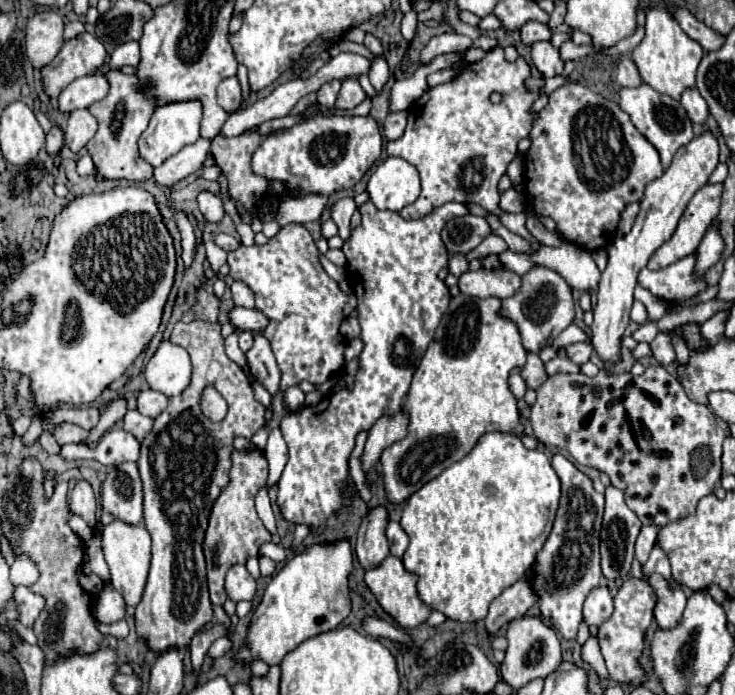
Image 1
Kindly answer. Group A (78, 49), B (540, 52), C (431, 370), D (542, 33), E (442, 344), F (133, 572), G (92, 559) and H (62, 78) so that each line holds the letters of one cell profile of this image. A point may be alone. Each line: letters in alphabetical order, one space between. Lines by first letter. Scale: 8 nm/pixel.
A H
B
C E
D
F
G

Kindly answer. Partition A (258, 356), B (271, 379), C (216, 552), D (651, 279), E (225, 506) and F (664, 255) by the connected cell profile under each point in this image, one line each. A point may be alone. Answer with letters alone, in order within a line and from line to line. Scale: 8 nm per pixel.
A B
C E
D
F

